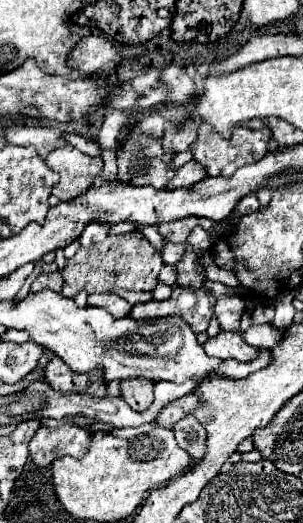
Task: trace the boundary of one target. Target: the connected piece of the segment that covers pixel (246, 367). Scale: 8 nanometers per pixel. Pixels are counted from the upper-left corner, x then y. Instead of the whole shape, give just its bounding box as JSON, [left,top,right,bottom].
[213,350,269,380]

